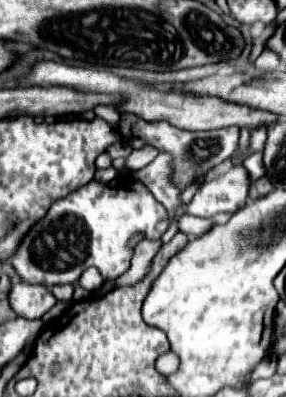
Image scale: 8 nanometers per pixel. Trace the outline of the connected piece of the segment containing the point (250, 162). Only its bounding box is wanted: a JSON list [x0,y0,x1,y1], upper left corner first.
[243,152,265,180]

